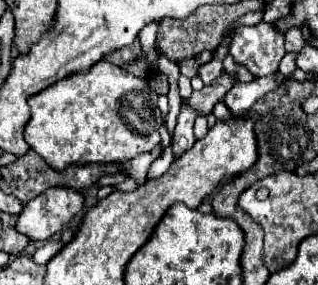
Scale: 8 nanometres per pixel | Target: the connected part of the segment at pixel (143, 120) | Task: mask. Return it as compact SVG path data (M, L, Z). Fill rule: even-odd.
M98 61L86 73L64 77L28 99L32 117L24 129L24 139L58 171L70 163L88 165L134 159L160 143L158 127L162 125L156 99L142 99L140 93L150 93L146 81L108 61Z

